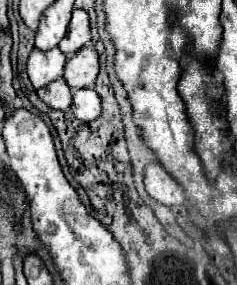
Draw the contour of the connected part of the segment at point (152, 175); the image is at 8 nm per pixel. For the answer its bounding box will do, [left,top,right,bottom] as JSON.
[144,163,186,207]

